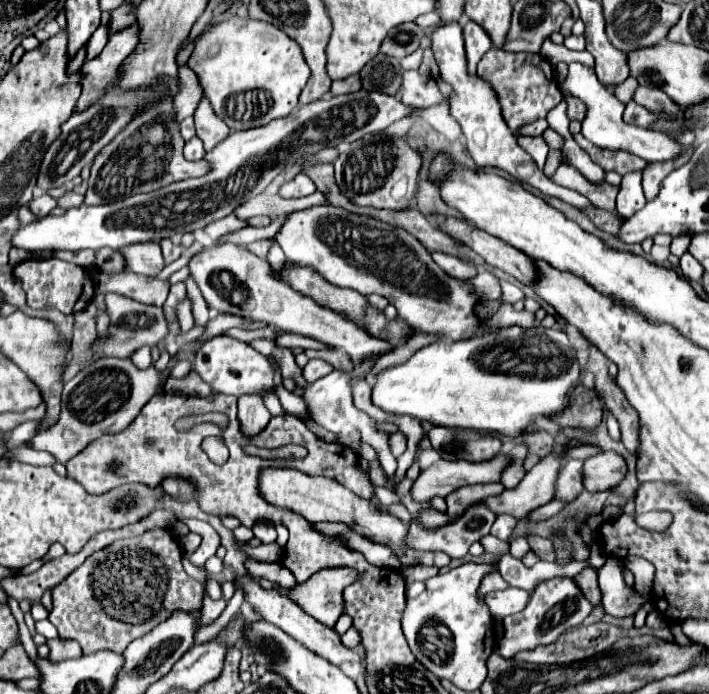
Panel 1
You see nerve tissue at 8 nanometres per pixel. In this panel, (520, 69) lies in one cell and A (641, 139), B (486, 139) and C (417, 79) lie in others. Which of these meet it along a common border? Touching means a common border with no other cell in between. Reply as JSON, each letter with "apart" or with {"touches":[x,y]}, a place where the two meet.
{"A":{"touches":[560,89]},"B":{"touches":[497,102]},"C":"apart"}

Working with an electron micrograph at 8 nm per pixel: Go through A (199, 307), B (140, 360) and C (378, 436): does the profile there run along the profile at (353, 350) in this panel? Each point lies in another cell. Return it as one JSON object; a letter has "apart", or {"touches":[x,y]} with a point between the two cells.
{"A":{"touches":[200,291]},"B":"apart","C":{"touches":[365,361]}}

